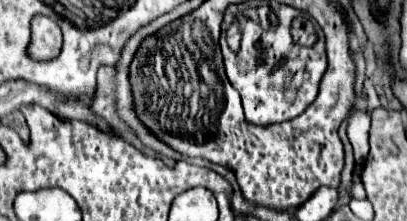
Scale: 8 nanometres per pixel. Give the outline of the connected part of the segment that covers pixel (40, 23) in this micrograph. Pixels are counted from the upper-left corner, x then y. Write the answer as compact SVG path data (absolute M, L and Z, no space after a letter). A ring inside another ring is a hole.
M36 16L31 21L30 57L35 61L48 61L58 56L62 46L62 34L58 24L46 16Z

